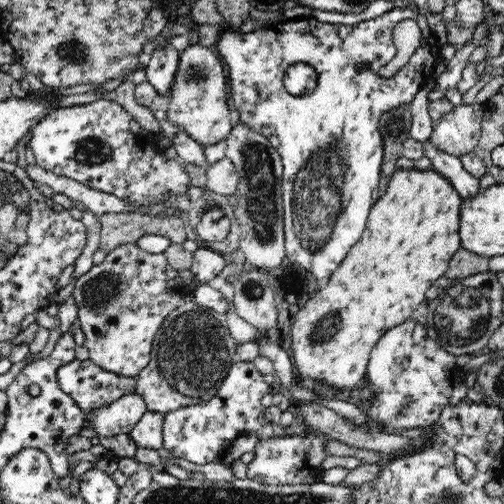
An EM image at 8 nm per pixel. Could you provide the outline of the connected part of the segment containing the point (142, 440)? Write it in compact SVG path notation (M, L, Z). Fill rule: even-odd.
M146 411L128 436L136 443L137 447L146 447L159 450L163 447L163 420L165 414Z

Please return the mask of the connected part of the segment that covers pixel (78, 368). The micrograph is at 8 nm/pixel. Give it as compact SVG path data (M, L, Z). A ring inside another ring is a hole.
M75 359L65 366L60 366L60 369L56 372L56 381L58 381L60 389L70 395L76 401L76 405L80 407L82 413L86 413L86 415L91 415L99 408L110 405L127 394L134 394L137 389L137 377L124 376L104 370L91 359L82 361Z

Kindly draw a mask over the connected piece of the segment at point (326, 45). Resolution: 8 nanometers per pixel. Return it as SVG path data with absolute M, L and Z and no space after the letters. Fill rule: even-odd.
M394 6L383 14L361 21L357 24L346 25L337 23L321 22L312 16L280 20L271 24L266 29L260 29L251 33L242 33L234 30L225 31L220 40L216 44L216 51L222 57L226 66L227 77L230 78L230 90L232 90L232 100L234 101L235 110L240 113L240 122L247 128L260 134L266 138L271 146L276 148L278 154L281 155L282 172L282 203L284 216L284 246L286 251L286 260L289 262L297 262L300 266L310 271L317 280L322 284L332 276L332 272L336 270L336 266L344 260L344 256L348 254L348 250L360 240L360 236L366 229L369 213L372 205L372 192L379 186L381 168L384 158L384 136L380 132L380 118L390 110L396 109L401 105L411 104L416 93L425 85L428 85L433 79L434 67L437 65L441 54L441 44L433 35L426 16L419 11L414 11L410 7ZM402 20L414 20L420 27L420 44L414 50L414 54L410 56L408 62L398 71L394 78L383 78L379 74L385 64L388 64L394 58L397 48L393 41L394 27ZM296 63L304 63L312 66L318 78L316 89L305 96L292 96L286 91L283 84L286 69Z

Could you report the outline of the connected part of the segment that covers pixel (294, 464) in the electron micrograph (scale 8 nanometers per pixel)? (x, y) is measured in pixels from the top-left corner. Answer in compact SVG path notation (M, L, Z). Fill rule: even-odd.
M303 423L305 430L299 434L273 435L269 438L257 436L256 446L252 450L254 458L247 464L246 477L265 485L304 484L308 476L320 478L325 470L322 462L328 456L325 443L335 438Z

